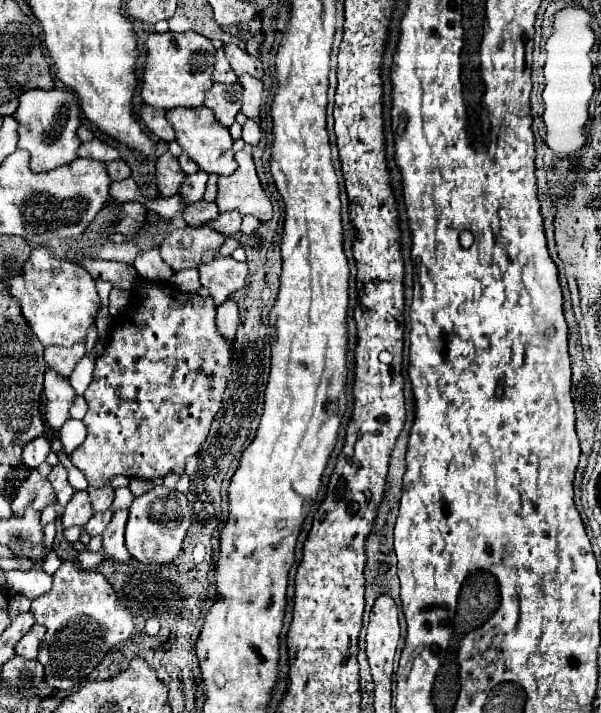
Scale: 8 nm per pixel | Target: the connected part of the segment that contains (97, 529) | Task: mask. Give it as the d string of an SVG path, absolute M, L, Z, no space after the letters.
M106 510L106 512L96 512L96 514L90 518L90 522L86 524L86 532L88 532L90 536L102 534L104 528L108 526L110 518L112 518L112 512L110 512L110 510Z

